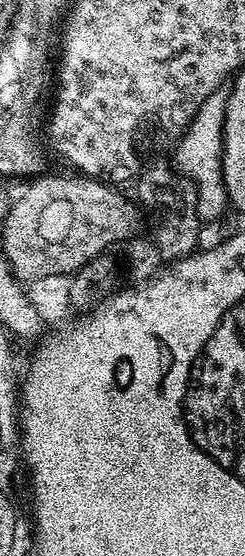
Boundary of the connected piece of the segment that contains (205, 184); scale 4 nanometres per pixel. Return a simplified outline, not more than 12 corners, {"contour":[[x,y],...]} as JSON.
{"contour":[[227,92],[209,94],[174,163],[195,184],[200,221],[228,211]]}

